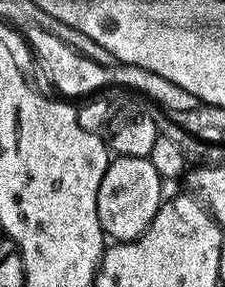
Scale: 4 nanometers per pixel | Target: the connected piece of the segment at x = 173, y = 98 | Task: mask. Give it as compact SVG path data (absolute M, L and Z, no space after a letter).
M31 25L27 29L25 37L33 49L46 79L58 90L56 92L64 98L87 97L100 92L97 91L99 89L117 84L143 93L157 102L157 105L162 110L169 113L195 109L201 105L200 100L193 93L187 93L186 90L180 89L179 85L167 81L166 78L159 77L158 74L151 73L150 70L139 69L138 66L127 66L125 64L119 64L115 68L103 68L103 66L80 55L80 53L75 52L74 49L53 37L46 28Z

